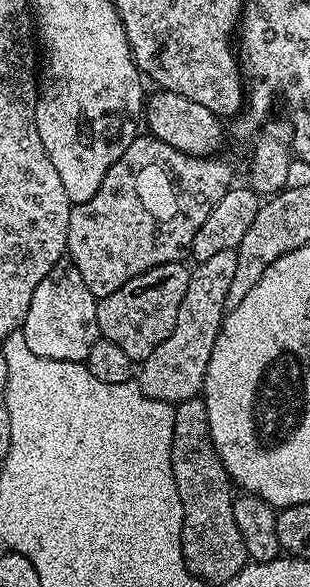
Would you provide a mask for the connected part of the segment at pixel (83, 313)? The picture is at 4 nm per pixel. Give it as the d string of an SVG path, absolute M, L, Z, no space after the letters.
M61 261L33 289L33 301L29 301L29 313L25 317L22 328L25 345L37 357L56 359L57 361L84 362L93 349L93 345L101 338L97 325L97 300L89 293L89 285L81 273L70 261Z

